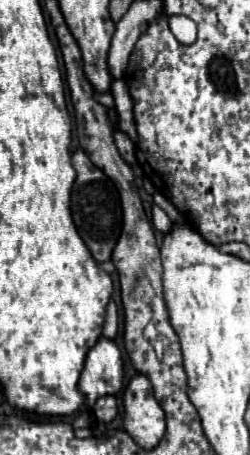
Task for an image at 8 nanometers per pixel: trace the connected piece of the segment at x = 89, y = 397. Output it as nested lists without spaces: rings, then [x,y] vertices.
[[[100,337],[98,343],[88,351],[78,389],[84,395],[88,407],[92,407],[100,397],[120,393],[122,357],[118,345],[112,339]]]

